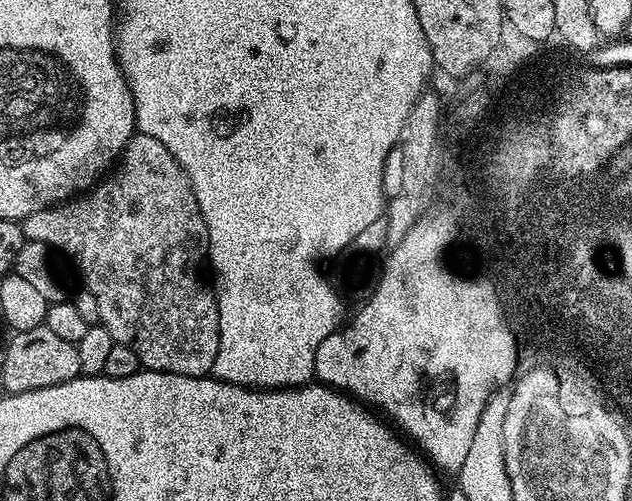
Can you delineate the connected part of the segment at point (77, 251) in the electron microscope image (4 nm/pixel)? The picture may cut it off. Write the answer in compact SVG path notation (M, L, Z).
M135 133L126 149L123 150L122 157L118 159L113 169L101 179L100 184L95 185L93 189L81 196L60 202L57 206L49 206L46 210L34 212L32 216L21 219L20 225L29 241L51 247L59 255L67 254L74 261L74 266L78 269L79 276L82 277L81 285L88 292L92 292L92 296L96 296L96 304L100 308L100 325L108 328L114 343L132 348L132 352L136 352L139 363L145 369L159 370L165 374L196 376L197 378L205 378L213 371L216 352L220 348L220 320L218 319L218 296L208 277L206 221L200 212L200 204L192 192L184 168L180 168L180 164L172 156L172 152L168 152L168 148L164 148L164 144L160 144L160 140L147 134Z

